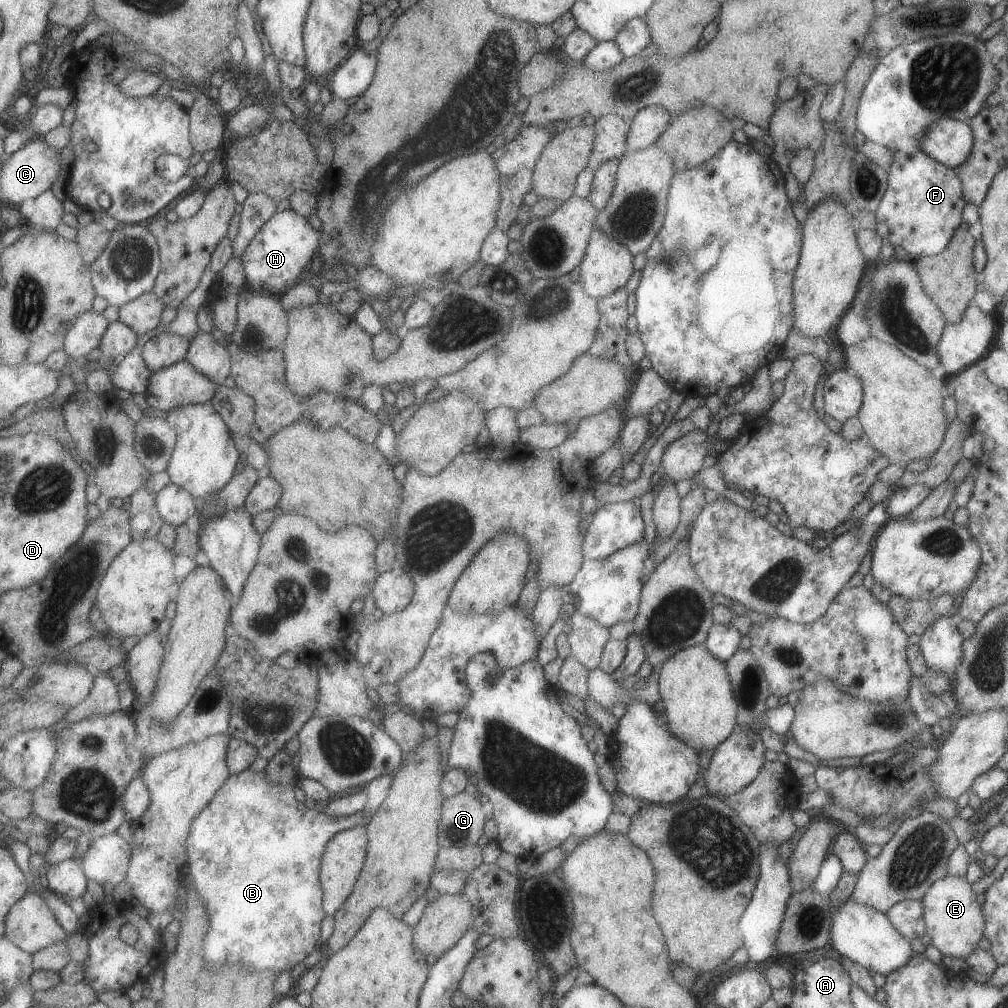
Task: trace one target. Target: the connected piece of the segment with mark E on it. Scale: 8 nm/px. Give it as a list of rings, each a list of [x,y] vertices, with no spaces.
[[[945,875],[935,880],[922,896],[923,920],[925,933],[933,945],[942,955],[965,958],[969,952],[977,947],[978,940],[983,937],[984,918],[982,907],[975,899],[976,894],[971,891],[965,877]]]

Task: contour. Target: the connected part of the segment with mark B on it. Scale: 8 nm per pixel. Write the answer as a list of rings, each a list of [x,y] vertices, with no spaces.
[[[243,771],[230,776],[225,786],[216,794],[216,797],[205,807],[203,812],[193,821],[192,833],[189,840],[189,860],[187,873],[190,874],[205,901],[210,914],[210,931],[205,941],[205,956],[210,971],[220,971],[225,962],[245,964],[251,972],[273,970],[281,974],[283,971],[296,970],[301,967],[303,960],[317,949],[321,944],[321,922],[325,920],[324,888],[321,880],[322,860],[328,842],[339,832],[352,829],[361,825],[367,825],[368,820],[363,812],[355,813],[346,817],[332,817],[331,815],[317,812],[315,809],[307,808],[303,802],[295,798],[295,786],[275,785],[267,777],[266,772],[259,773]]]

